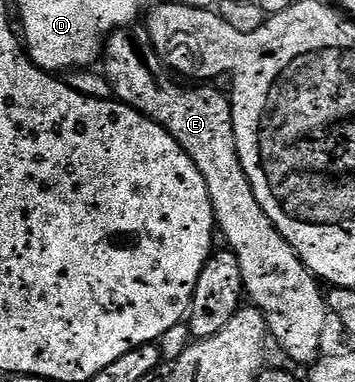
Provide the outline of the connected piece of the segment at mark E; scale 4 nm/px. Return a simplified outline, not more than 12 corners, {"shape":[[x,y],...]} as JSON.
{"shape":[[147,35],[107,36],[112,96],[209,189],[246,298],[293,362],[327,300],[253,193],[230,98],[174,83]]}

